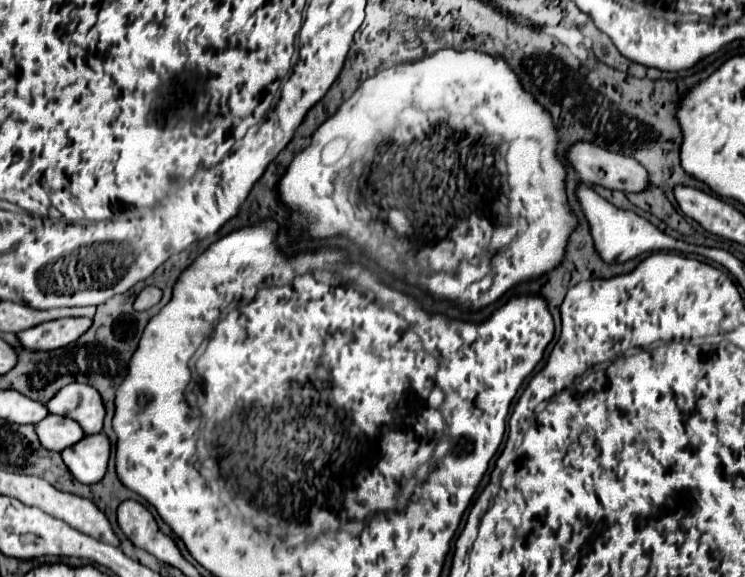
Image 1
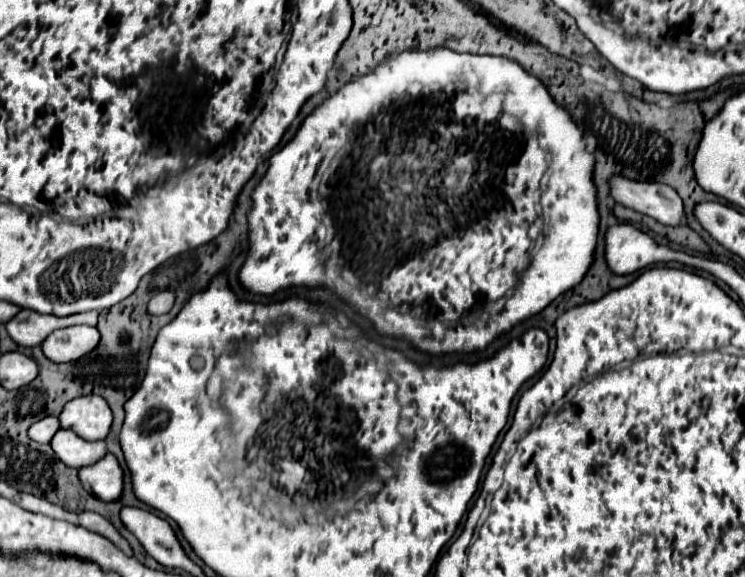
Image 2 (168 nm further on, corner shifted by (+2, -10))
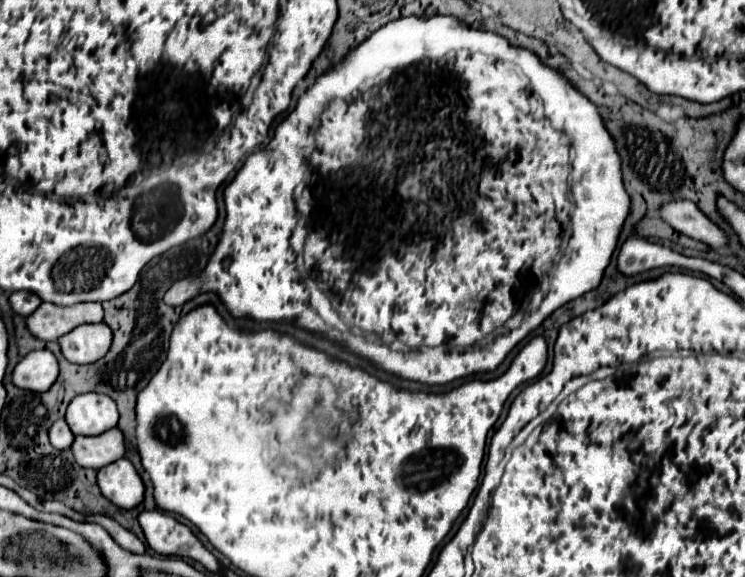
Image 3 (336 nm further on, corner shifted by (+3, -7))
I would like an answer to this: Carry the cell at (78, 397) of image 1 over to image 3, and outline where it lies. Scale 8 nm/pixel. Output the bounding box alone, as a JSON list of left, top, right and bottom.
[65,393,119,435]

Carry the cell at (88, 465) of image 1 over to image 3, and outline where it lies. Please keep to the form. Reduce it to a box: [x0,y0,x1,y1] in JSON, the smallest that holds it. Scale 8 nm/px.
[97,459,143,509]

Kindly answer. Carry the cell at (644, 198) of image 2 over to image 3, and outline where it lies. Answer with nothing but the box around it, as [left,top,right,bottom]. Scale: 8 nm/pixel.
[659,201,727,249]

